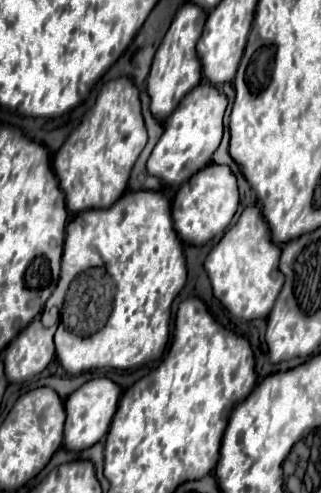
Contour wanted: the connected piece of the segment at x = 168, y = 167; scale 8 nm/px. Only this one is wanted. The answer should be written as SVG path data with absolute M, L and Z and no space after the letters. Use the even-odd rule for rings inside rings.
M199 84L183 104L179 104L179 112L163 124L163 136L151 152L147 162L147 172L165 184L179 188L201 168L211 164L211 156L221 144L223 138L223 114L227 108L227 98L213 84Z

